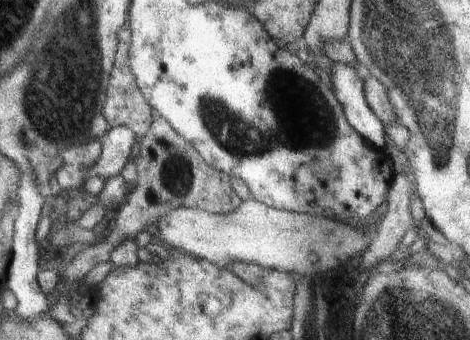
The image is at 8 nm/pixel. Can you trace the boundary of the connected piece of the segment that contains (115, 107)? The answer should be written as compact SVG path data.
M124 25L117 32L117 51L113 67L111 68L103 113L110 126L128 125L128 128L133 130L138 137L143 137L148 132L155 113L141 95L140 89L136 86L134 75L130 70L128 58L130 45L131 32L127 25Z

